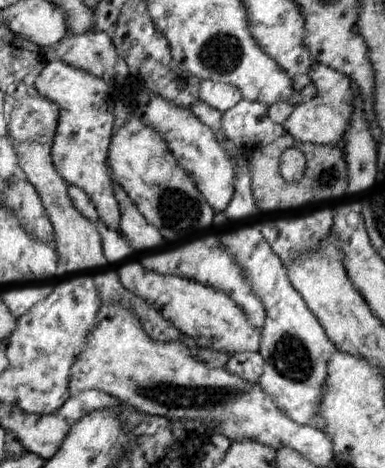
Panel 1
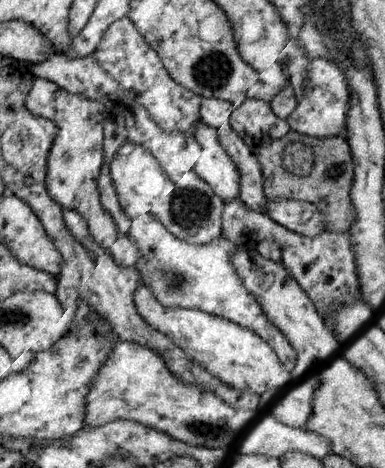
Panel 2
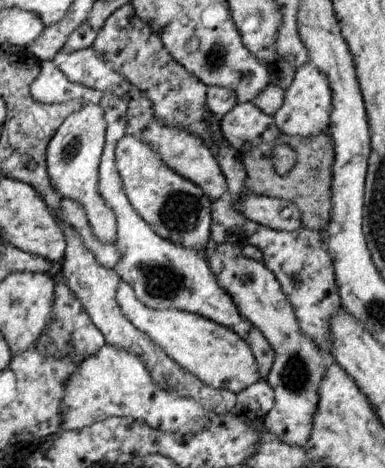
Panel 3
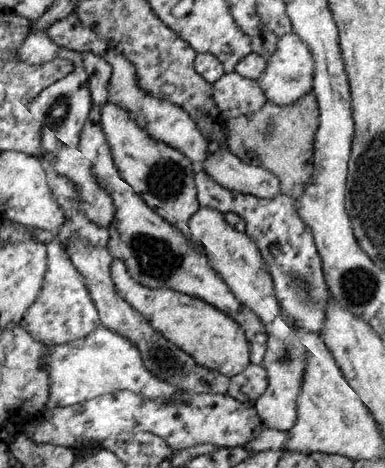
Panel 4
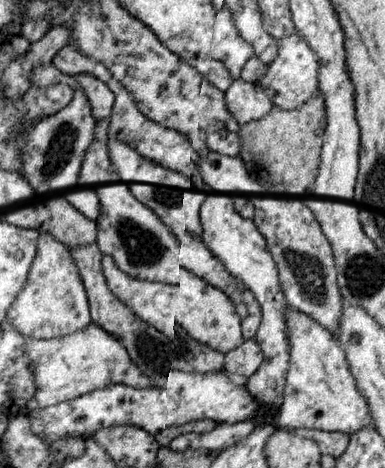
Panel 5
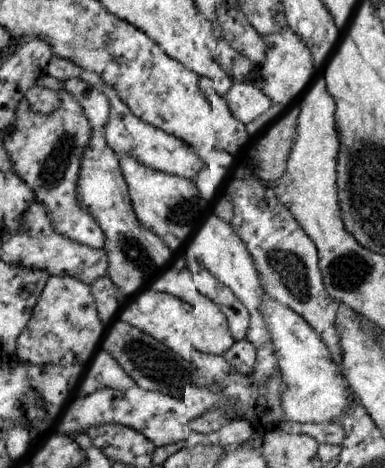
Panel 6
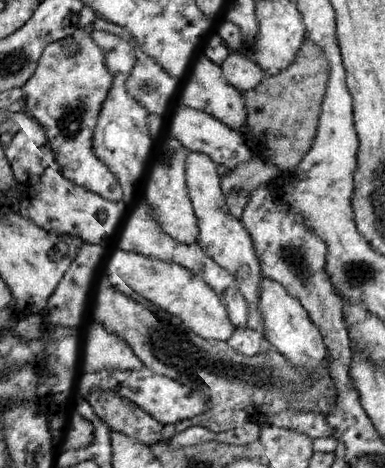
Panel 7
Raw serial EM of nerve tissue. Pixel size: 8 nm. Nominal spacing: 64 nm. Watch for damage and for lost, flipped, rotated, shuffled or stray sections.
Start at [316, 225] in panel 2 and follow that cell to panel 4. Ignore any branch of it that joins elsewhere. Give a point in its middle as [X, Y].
[223, 167]

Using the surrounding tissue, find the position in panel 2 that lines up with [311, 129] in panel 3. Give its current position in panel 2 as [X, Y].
[322, 127]

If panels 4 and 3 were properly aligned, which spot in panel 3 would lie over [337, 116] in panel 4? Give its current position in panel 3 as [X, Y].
[350, 146]

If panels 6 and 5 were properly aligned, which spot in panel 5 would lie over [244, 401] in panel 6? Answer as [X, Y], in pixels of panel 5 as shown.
[247, 402]

